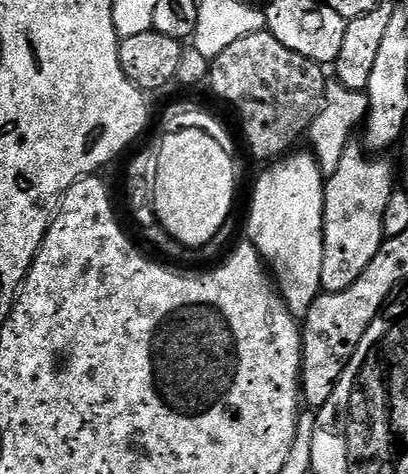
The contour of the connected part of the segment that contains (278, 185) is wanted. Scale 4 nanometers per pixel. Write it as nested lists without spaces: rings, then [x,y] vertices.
[[[290,153],[285,156],[284,161],[275,162],[262,176],[258,179],[258,184],[254,187],[254,200],[250,203],[250,220],[246,223],[246,231],[249,242],[254,244],[254,248],[258,254],[262,256],[263,264],[268,268],[269,274],[272,276],[273,282],[278,288],[278,294],[281,295],[282,300],[286,303],[288,310],[294,314],[295,317],[305,317],[308,309],[312,305],[312,301],[320,294],[320,284],[322,278],[320,277],[320,269],[322,268],[322,196],[324,194],[324,176],[321,169],[318,168],[318,162],[314,160],[313,154],[305,153],[306,155],[294,155]]]

